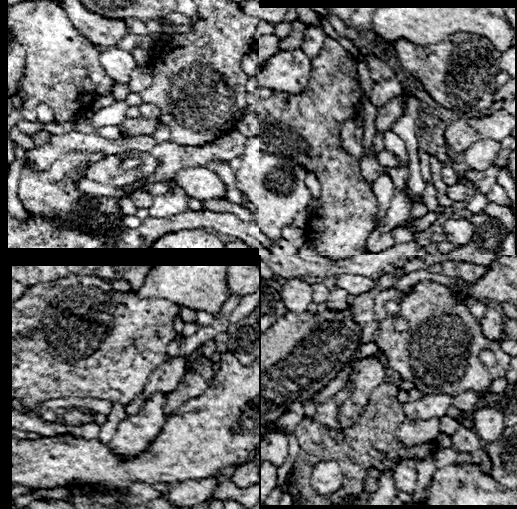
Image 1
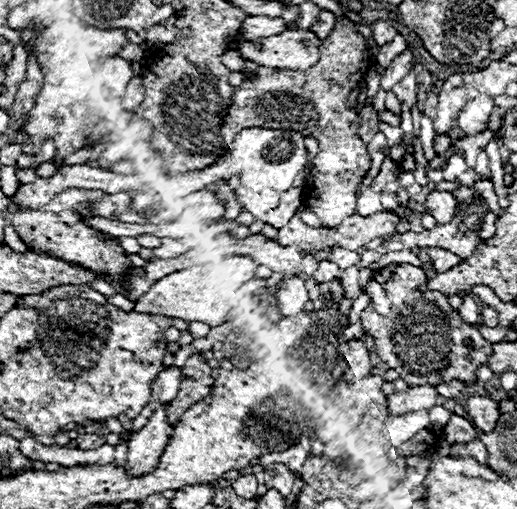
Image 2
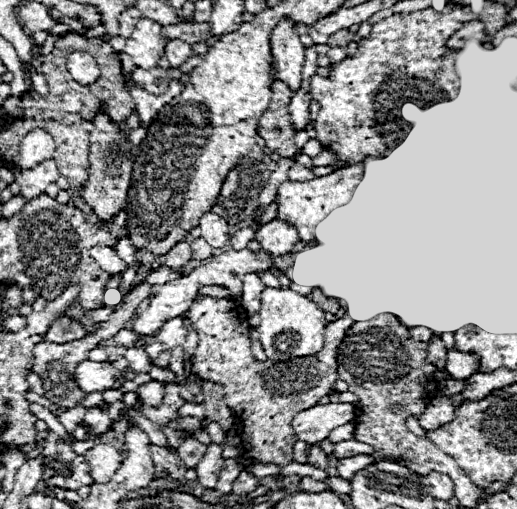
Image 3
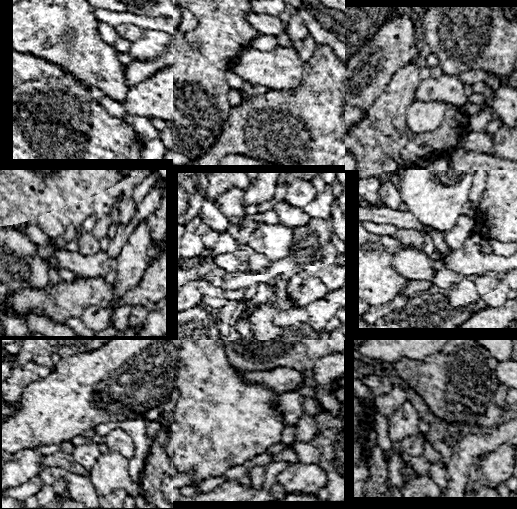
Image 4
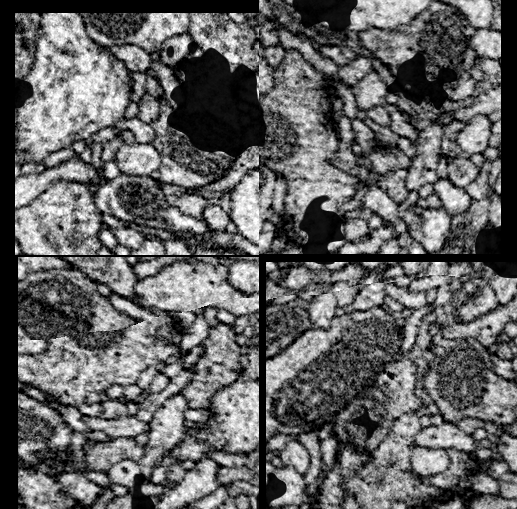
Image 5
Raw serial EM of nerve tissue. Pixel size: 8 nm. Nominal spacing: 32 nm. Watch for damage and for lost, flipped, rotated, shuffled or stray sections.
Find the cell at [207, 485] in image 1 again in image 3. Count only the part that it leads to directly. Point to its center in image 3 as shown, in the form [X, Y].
[225, 15]

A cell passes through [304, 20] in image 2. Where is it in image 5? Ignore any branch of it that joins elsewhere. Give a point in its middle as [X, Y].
[270, 37]

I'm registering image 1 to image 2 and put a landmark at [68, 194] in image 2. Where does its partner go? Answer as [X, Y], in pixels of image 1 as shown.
[69, 161]

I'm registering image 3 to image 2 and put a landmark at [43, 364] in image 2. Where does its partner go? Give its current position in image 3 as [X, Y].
[419, 70]

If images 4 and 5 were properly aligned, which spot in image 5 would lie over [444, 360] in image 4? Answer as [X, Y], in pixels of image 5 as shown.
[419, 29]

